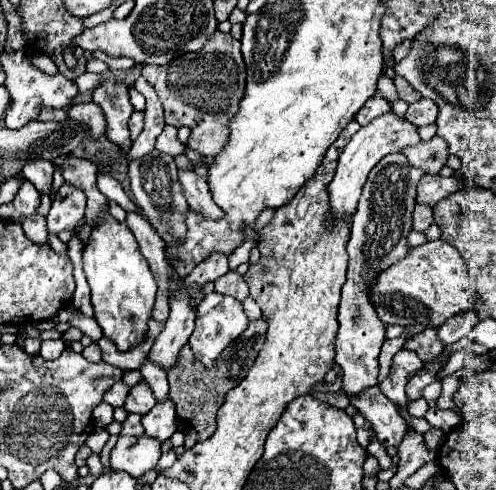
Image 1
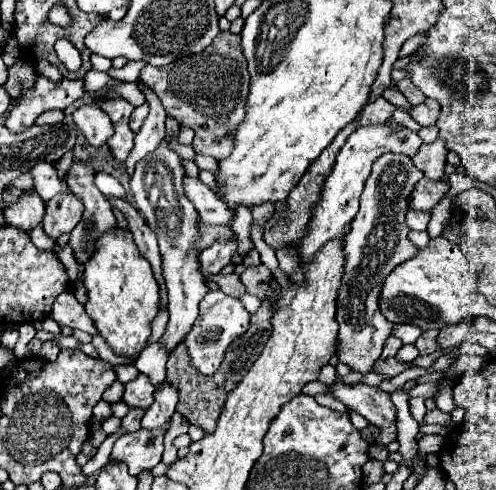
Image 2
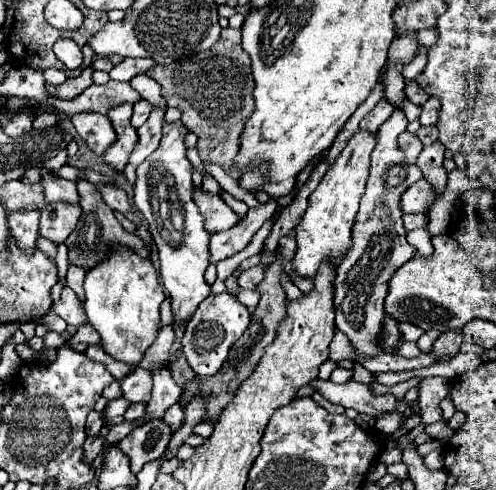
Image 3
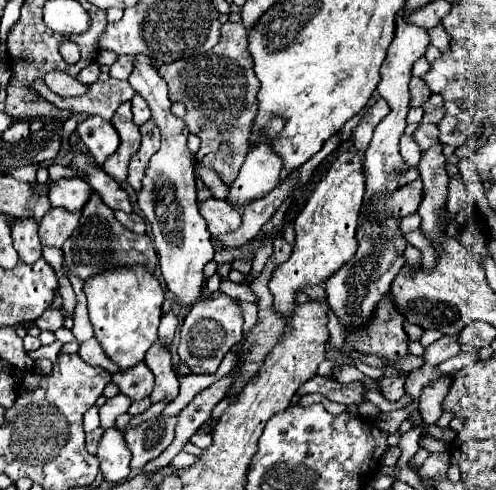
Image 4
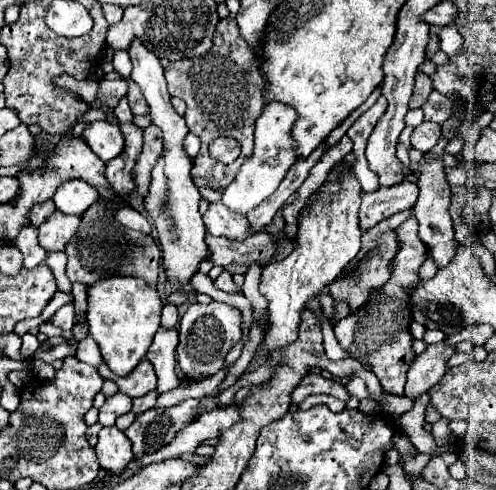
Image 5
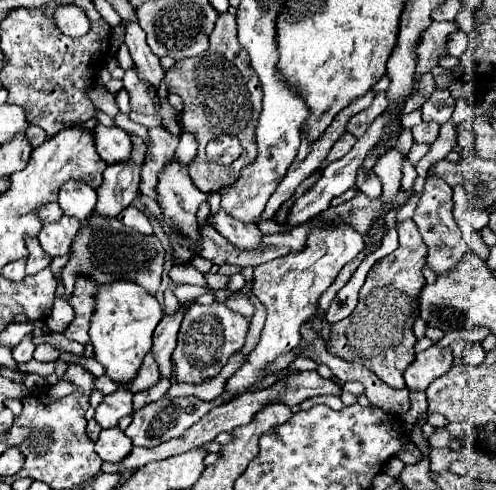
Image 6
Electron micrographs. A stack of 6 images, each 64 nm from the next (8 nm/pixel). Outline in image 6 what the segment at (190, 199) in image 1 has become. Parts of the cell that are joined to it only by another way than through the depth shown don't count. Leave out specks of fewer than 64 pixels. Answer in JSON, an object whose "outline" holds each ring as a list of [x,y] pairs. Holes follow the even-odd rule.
{"outline":[[[222,208],[214,216],[210,216],[208,222],[216,232],[220,232],[228,242],[232,242],[238,248],[252,250],[252,248],[260,246],[262,232],[258,230],[258,226],[252,222],[236,220],[230,214],[226,214]]]}

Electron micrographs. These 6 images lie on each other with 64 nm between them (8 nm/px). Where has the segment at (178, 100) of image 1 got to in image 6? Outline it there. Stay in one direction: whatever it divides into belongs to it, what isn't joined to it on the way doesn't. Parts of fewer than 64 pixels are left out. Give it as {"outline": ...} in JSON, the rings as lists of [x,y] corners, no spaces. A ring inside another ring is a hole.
{"outline":[[[226,12],[218,16],[216,26],[210,34],[210,48],[204,54],[178,60],[166,72],[166,86],[168,92],[178,94],[184,100],[186,108],[180,114],[184,130],[194,134],[198,140],[198,154],[194,162],[188,164],[192,182],[196,184],[198,190],[206,194],[226,188],[236,180],[240,170],[256,158],[254,130],[258,124],[258,116],[262,112],[262,84],[258,80],[258,74],[250,66],[248,52],[240,46],[236,38],[236,20],[232,14]],[[222,134],[236,136],[244,148],[242,156],[230,166],[208,162],[206,158],[208,140]]]}

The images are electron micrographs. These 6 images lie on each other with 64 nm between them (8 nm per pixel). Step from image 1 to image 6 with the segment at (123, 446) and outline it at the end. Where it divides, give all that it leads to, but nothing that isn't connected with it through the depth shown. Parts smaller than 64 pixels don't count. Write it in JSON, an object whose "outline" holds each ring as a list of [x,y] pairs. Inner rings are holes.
{"outline":[[[223,392],[218,398],[212,402],[202,402],[196,398],[174,398],[174,400],[168,400],[168,398],[160,398],[156,404],[148,404],[144,406],[142,410],[134,412],[134,420],[132,424],[126,428],[126,434],[128,438],[132,440],[134,446],[142,446],[142,448],[154,448],[162,442],[168,442],[176,436],[180,436],[186,428],[190,428],[196,420],[200,420],[206,412],[210,412],[212,408],[220,406],[224,403],[231,401],[234,396]]]}

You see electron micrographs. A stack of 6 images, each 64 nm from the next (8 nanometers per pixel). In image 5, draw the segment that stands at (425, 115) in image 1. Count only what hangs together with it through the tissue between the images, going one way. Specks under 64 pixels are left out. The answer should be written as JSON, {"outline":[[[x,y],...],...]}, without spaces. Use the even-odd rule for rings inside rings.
{"outline":[[[432,92],[430,98],[426,100],[426,104],[422,106],[424,110],[424,120],[428,122],[436,122],[442,124],[444,120],[448,120],[448,116],[452,114],[452,100],[444,98],[440,92]]]}

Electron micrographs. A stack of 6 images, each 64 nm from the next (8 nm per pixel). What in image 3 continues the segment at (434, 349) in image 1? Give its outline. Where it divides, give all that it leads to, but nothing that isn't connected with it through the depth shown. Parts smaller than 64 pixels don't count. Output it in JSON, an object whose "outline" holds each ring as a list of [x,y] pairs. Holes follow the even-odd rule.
{"outline":[[[428,330],[428,332],[424,332],[422,336],[420,336],[420,340],[416,342],[418,344],[418,348],[422,350],[422,352],[432,352],[432,344],[434,344],[434,340],[440,336],[440,332],[436,332],[436,330]]]}

